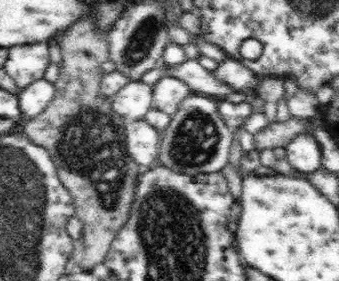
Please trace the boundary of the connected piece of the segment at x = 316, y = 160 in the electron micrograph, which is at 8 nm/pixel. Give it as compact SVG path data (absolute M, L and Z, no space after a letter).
M311 133L297 135L284 148L287 150L286 159L295 170L308 173L322 167L322 149Z

